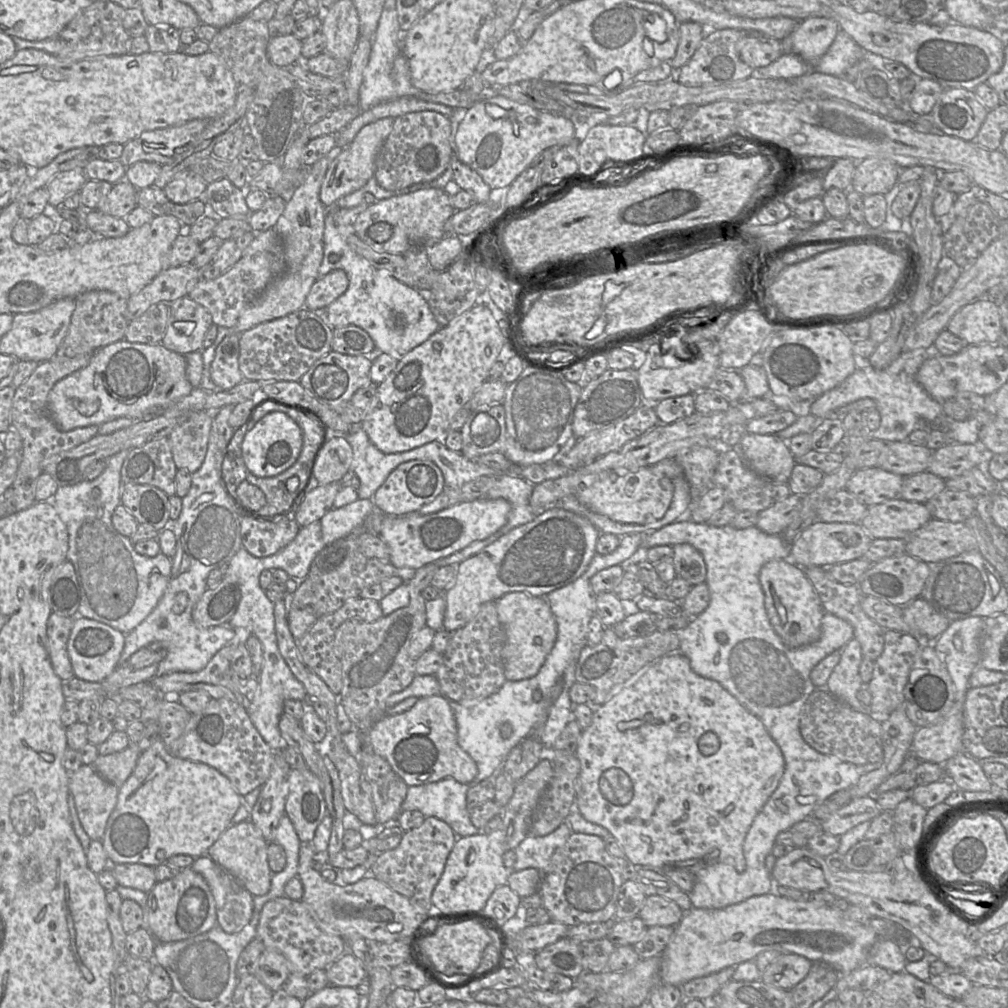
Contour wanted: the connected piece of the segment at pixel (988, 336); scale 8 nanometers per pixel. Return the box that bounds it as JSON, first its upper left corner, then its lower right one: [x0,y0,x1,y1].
[946,297,1001,344]

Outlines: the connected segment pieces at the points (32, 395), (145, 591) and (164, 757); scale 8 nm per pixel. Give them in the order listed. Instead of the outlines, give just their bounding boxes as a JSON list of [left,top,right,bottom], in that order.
[[3,354,99,515],[45,450,172,634],[101,737,241,868]]

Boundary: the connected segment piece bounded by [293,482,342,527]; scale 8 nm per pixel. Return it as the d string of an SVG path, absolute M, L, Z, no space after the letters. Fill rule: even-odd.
M333 482L319 485L308 492L293 515L298 525L307 526L334 509L333 502L341 487L339 482Z

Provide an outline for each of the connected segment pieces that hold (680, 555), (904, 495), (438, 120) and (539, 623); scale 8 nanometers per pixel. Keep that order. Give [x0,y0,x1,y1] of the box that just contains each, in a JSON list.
[[672,543,707,586],[900,471,946,504],[374,111,453,190],[496,592,557,681]]

